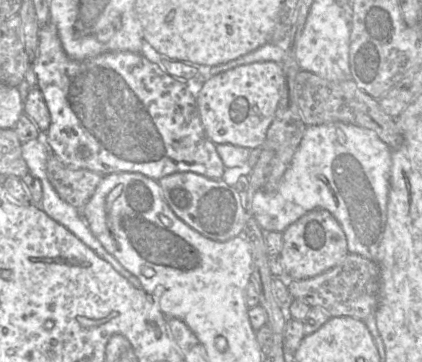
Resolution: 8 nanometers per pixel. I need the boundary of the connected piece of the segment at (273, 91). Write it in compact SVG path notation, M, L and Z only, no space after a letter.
M276 62L241 65L213 75L196 96L196 105L206 136L216 144L254 149L263 146L282 94L283 70Z

